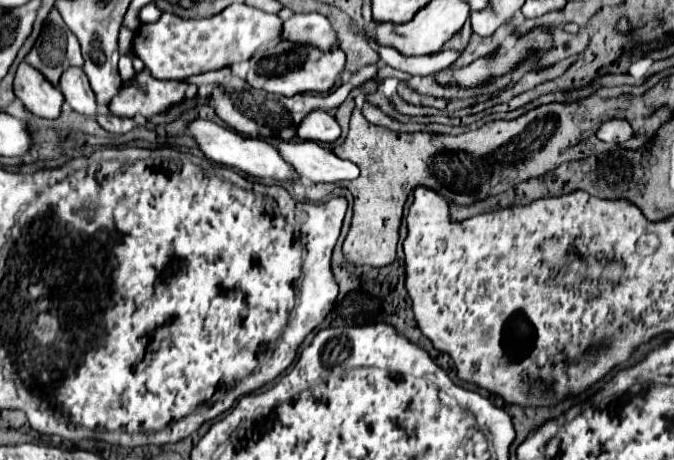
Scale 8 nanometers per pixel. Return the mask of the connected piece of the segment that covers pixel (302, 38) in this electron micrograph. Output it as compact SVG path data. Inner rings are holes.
M293 13L281 29L281 41L309 45L319 51L333 51L341 45L337 31L321 13Z

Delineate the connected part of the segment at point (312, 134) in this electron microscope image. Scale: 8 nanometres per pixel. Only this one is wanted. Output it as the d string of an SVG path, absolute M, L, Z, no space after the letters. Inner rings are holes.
M313 111L297 129L297 137L305 141L321 141L335 143L341 137L341 127L327 111Z

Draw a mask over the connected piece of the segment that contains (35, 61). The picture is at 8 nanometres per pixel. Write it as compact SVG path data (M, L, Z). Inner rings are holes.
M57 9L51 11L41 37L37 39L31 53L25 61L39 69L51 85L59 85L61 75L69 67L83 67L83 55L79 41L73 33L69 33L67 25L61 21Z

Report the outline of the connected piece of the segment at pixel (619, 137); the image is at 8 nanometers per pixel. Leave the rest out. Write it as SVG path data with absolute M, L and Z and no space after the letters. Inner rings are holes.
M615 119L615 121L609 121L607 125L603 125L597 133L597 137L601 141L607 141L607 143L625 143L629 139L635 137L631 125L623 119Z

